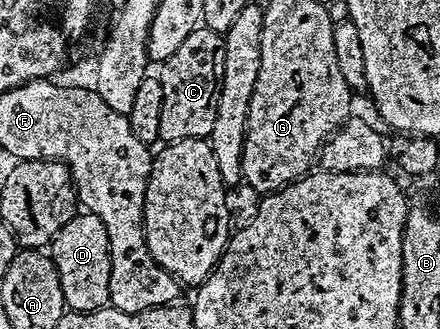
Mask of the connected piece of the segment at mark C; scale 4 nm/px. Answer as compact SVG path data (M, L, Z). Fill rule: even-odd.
M197 27L179 44L172 55L159 66L158 76L162 83L162 123L160 141L171 143L186 139L208 139L214 131L214 119L218 119L218 99L222 91L222 71L226 63L226 47L223 36L212 29Z

